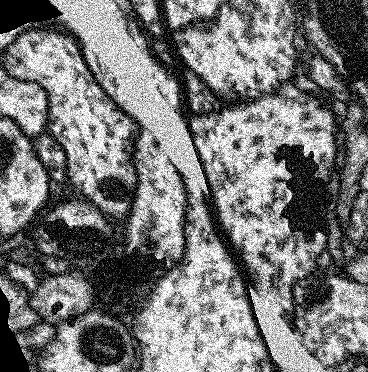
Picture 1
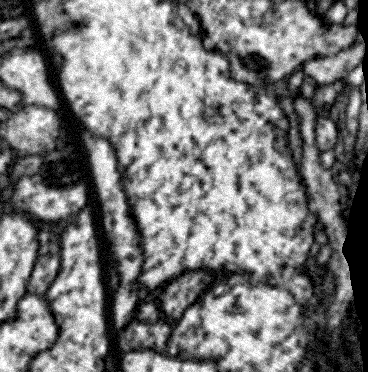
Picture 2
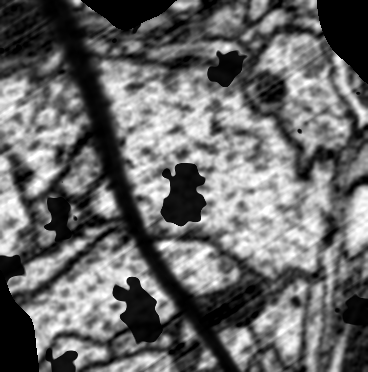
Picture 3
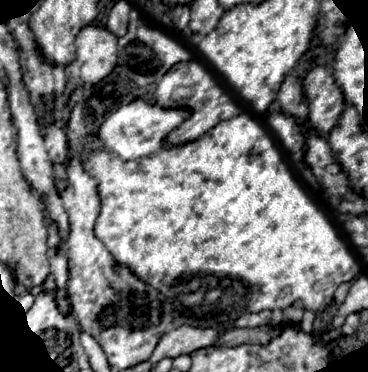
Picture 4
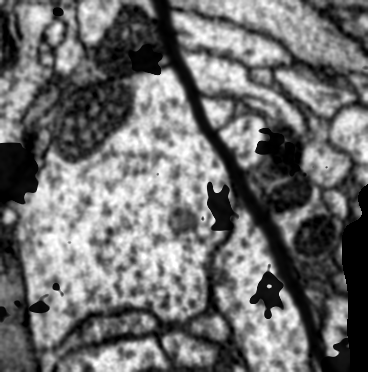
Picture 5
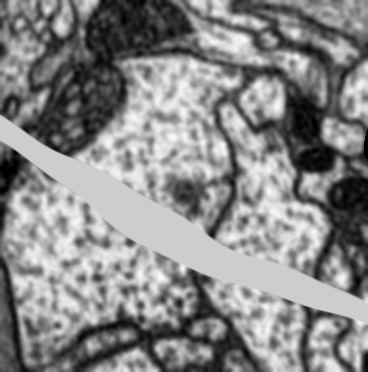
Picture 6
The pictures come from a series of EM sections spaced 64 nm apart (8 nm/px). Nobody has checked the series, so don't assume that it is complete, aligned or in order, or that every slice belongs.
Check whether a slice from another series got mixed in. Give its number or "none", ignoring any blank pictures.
none

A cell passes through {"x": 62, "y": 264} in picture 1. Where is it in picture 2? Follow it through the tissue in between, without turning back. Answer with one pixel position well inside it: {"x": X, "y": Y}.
{"x": 26, "y": 167}

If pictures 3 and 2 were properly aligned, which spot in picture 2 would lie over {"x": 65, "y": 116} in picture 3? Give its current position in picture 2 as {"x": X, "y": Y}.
{"x": 245, "y": 310}

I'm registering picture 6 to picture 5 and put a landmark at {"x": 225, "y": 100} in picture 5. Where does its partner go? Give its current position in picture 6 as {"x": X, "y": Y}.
{"x": 242, "y": 65}

